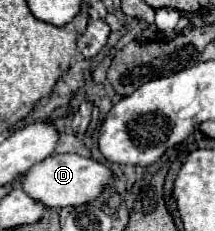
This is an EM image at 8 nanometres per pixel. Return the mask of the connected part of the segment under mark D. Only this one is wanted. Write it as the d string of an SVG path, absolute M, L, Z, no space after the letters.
M51 155L45 161L31 167L21 177L21 187L31 195L33 199L39 199L47 207L61 209L61 207L77 207L83 203L95 201L105 187L113 181L113 171L93 159L81 157L81 155Z

